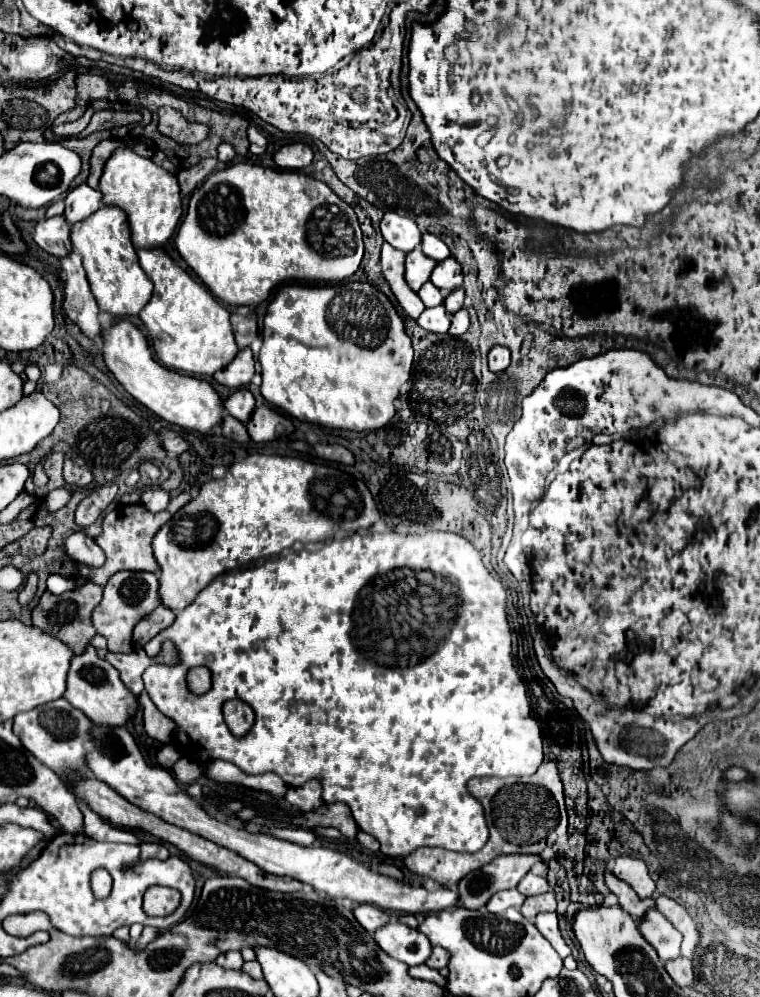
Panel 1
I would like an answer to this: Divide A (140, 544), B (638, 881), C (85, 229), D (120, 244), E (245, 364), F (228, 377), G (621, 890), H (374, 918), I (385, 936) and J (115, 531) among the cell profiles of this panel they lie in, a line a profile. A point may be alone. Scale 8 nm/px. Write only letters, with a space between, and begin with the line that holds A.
A J
B
C D
E F
G
H
I

